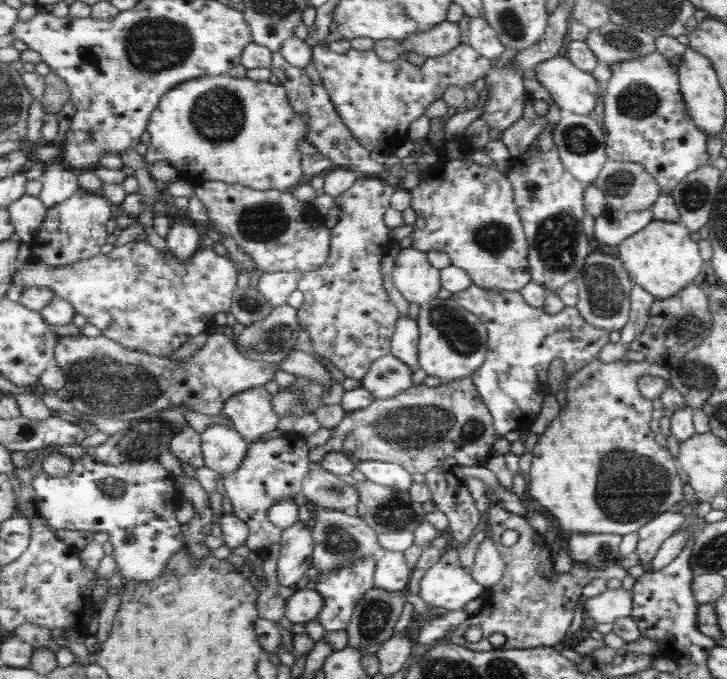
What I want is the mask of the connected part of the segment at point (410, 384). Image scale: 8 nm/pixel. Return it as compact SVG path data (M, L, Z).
M388 354L374 362L373 370L362 381L364 387L376 393L379 399L388 399L406 393L414 387L414 372L402 358Z

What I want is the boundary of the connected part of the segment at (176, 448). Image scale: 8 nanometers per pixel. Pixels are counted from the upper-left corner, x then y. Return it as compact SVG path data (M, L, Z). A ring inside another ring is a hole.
M186 426L182 434L176 434L170 442L171 452L177 455L181 462L188 462L196 469L207 466L205 452L203 451L202 433Z

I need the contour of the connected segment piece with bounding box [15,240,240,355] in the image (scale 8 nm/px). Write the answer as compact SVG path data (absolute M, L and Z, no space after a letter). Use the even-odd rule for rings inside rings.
M145 240L116 247L110 254L82 260L76 265L58 267L47 263L25 263L15 282L16 286L46 286L56 291L56 294L69 301L79 314L86 316L92 325L100 328L103 334L132 350L172 355L192 338L208 332L217 313L230 313L235 293L238 291L240 274L230 258L214 252L212 247L203 246L197 258L190 265L186 265L178 261L170 250L164 255Z

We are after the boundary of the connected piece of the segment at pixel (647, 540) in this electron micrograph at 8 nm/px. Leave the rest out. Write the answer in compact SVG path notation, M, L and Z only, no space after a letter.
M668 511L656 516L645 526L639 528L635 553L639 556L643 566L648 567L650 565L656 556L656 552L662 546L662 542L666 538L670 538L670 535L680 531L685 520L685 515L682 513Z

